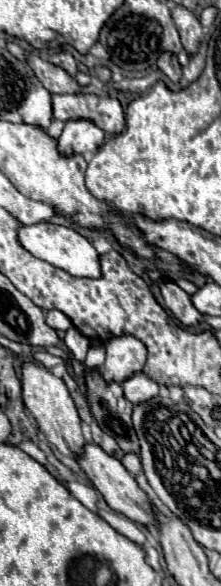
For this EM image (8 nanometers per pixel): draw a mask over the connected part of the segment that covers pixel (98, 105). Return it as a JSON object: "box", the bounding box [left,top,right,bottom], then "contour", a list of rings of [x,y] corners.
{"box":[53,94,125,136],"contour":[[[63,94],[53,96],[53,116],[59,120],[71,118],[87,118],[93,120],[99,128],[105,130],[107,136],[119,134],[125,128],[123,108],[117,98],[105,96],[99,98],[95,94]]]}

